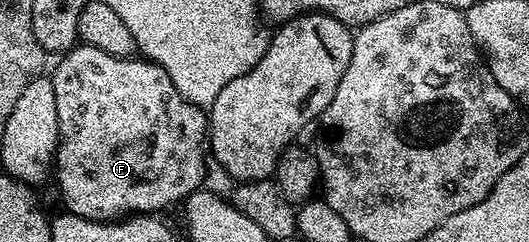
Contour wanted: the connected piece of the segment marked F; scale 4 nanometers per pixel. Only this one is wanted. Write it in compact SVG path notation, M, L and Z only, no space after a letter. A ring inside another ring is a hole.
M84 44L74 45L73 49L66 50L60 55L61 63L58 64L54 70L51 70L51 77L53 79L53 87L55 88L55 112L59 116L59 137L57 137L57 152L55 155L55 182L57 178L57 186L61 189L61 198L65 201L64 209L68 213L79 216L80 218L86 218L92 222L117 222L118 220L128 219L130 216L153 216L158 212L157 210L165 210L168 206L184 203L185 199L189 195L193 194L204 183L205 171L207 169L207 163L205 163L205 154L207 158L207 114L200 106L196 106L194 102L188 102L188 100L182 96L179 92L179 88L175 88L175 84L171 84L171 76L167 76L167 72L159 64L150 62L148 58L144 56L130 56L127 58L120 58L119 56L111 56L111 52L103 52L103 48L95 48L94 46L87 46Z

